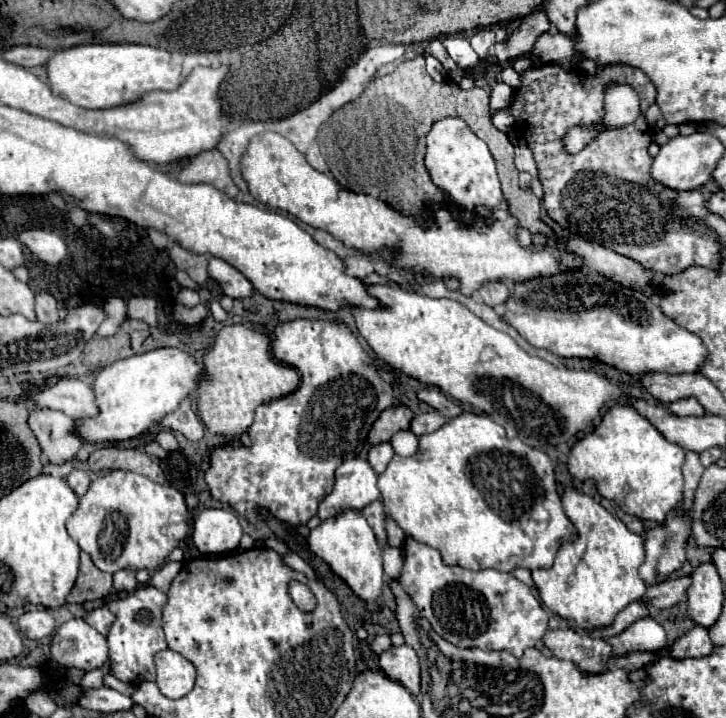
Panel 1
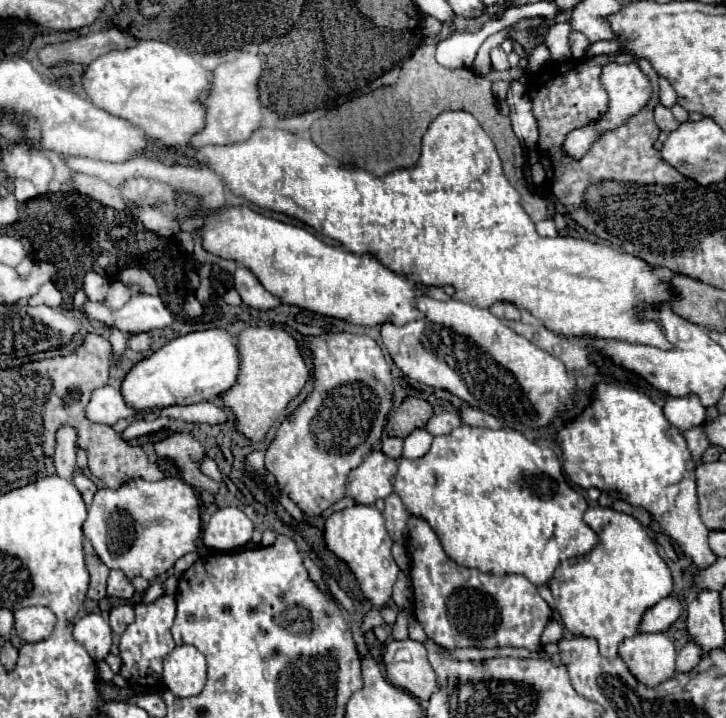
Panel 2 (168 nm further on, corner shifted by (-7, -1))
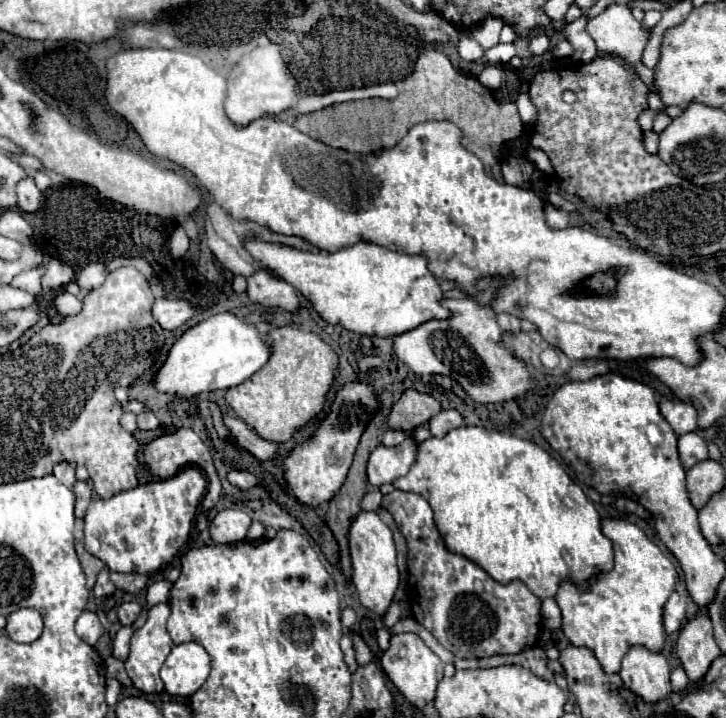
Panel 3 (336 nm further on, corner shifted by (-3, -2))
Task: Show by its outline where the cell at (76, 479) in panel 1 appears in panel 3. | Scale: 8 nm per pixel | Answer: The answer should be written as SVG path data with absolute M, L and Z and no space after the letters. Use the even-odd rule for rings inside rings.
M76 482L74 494L76 494L76 506L74 506L76 510L74 510L74 514L78 518L82 518L86 514L86 508L88 508L90 500L92 500L92 488L90 488L88 482Z

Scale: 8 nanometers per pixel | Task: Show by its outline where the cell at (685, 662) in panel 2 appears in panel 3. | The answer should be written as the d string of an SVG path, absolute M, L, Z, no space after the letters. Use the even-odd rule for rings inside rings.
M678 666L678 668L672 672L670 682L672 682L672 692L682 692L682 690L686 690L688 678L686 678L686 672L682 670L682 666Z

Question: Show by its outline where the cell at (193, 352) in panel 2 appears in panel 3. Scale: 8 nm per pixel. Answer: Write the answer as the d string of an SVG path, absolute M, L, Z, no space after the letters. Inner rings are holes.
M232 312L214 314L176 340L154 380L154 386L160 392L188 398L202 392L214 392L222 388L228 390L256 374L268 362L270 352L272 350L266 336L262 336L254 324L234 316Z

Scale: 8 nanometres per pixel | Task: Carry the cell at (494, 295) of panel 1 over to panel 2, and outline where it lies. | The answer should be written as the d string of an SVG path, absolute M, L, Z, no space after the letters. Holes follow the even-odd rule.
M498 301L496 305L492 305L490 313L500 319L514 319L514 321L520 319L520 309L516 309L516 305L506 303L506 301Z

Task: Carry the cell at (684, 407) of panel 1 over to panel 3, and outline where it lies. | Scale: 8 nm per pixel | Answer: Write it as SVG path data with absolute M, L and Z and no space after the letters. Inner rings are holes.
M662 398L660 400L660 412L678 436L696 430L696 408L692 404Z

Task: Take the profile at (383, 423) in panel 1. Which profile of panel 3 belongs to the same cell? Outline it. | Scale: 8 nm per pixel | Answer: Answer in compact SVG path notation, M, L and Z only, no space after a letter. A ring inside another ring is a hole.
M406 390L398 402L394 402L388 426L394 430L410 432L422 424L426 424L432 416L436 416L442 410L440 402L432 398L430 394L422 394L418 390Z

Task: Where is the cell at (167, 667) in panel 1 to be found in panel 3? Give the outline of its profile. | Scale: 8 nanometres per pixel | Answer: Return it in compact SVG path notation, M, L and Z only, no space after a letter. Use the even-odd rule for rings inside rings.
M186 642L172 648L160 678L166 692L174 696L192 696L210 674L210 656L198 642Z

